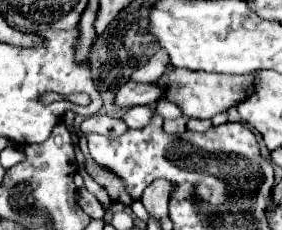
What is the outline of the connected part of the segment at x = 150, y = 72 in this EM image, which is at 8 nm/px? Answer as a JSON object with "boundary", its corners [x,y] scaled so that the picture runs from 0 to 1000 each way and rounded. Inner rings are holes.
{"boundary":[[[564,213],[564,222],[528,257],[521,283],[507,283],[493,309],[479,309],[479,326],[465,326],[465,343],[472,343],[472,352],[507,352],[507,361],[521,361],[521,352],[557,352],[557,343],[585,317],[585,300],[592,300],[599,274],[606,274],[606,265],[599,265],[592,222]]]}

